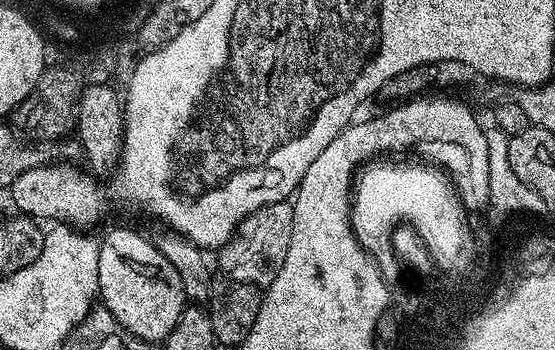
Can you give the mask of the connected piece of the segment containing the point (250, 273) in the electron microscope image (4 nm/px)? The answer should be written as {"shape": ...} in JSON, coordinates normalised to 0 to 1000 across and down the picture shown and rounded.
{"shape":[[[515,571],[481,583],[459,606],[447,611],[427,646],[425,663],[405,689],[389,729],[398,757],[396,780],[404,791],[476,823],[503,789],[503,766],[510,766],[510,743],[517,743],[517,706],[524,697],[528,660],[528,583]]]}

